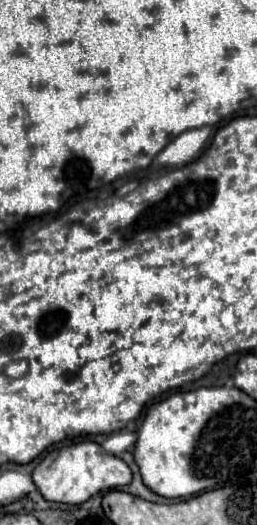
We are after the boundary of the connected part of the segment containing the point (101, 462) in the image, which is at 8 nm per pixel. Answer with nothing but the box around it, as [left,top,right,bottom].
[32,440,132,504]

